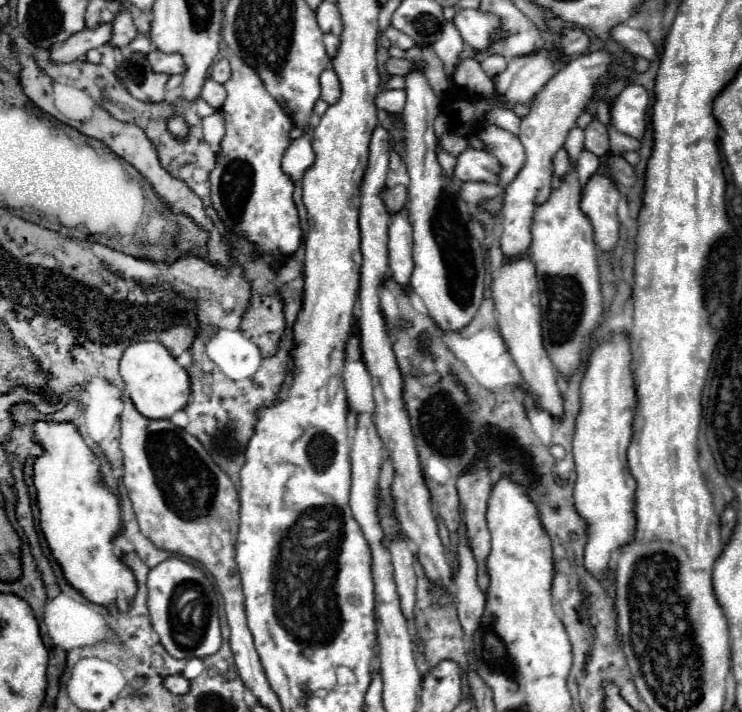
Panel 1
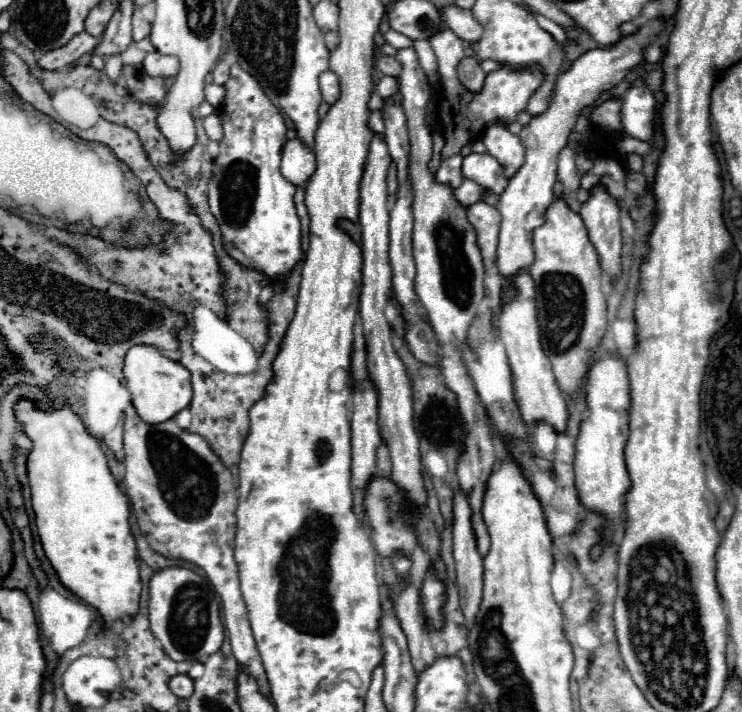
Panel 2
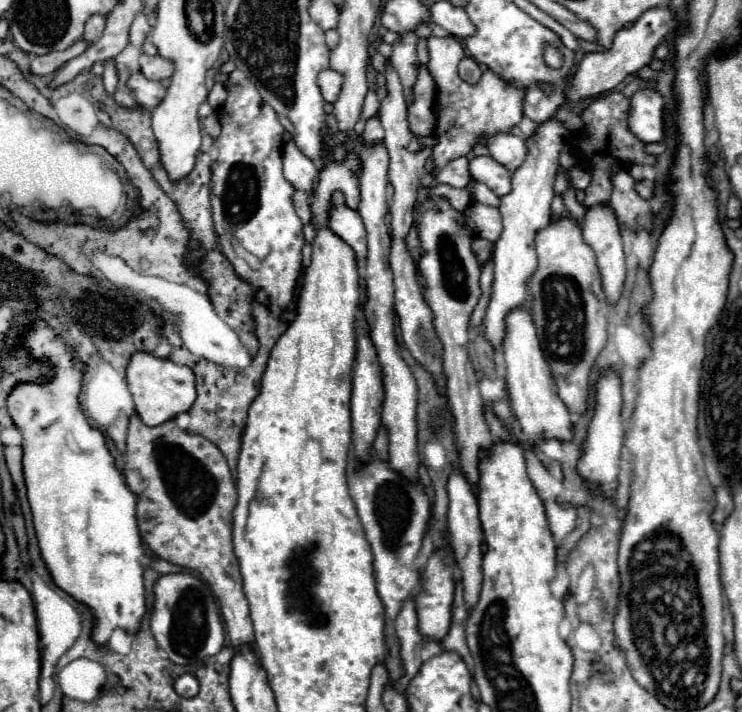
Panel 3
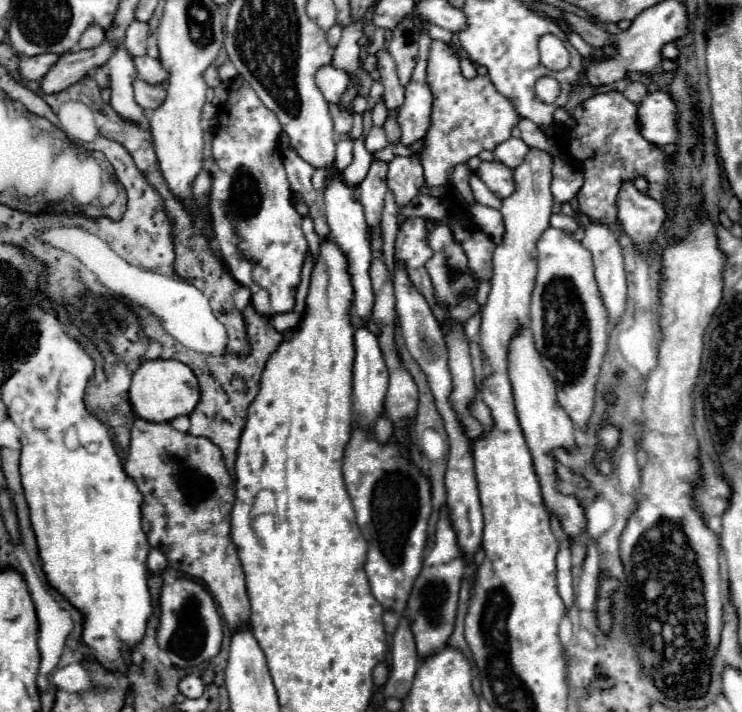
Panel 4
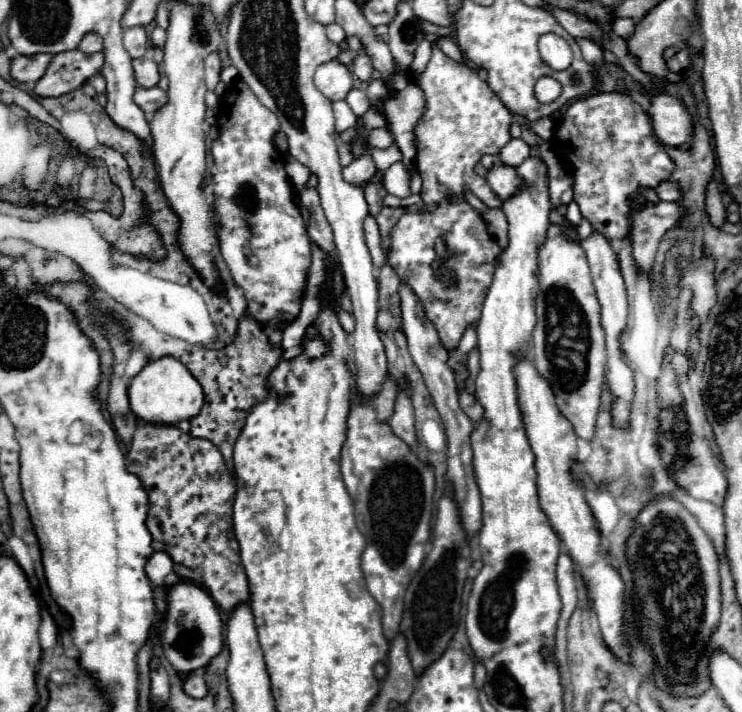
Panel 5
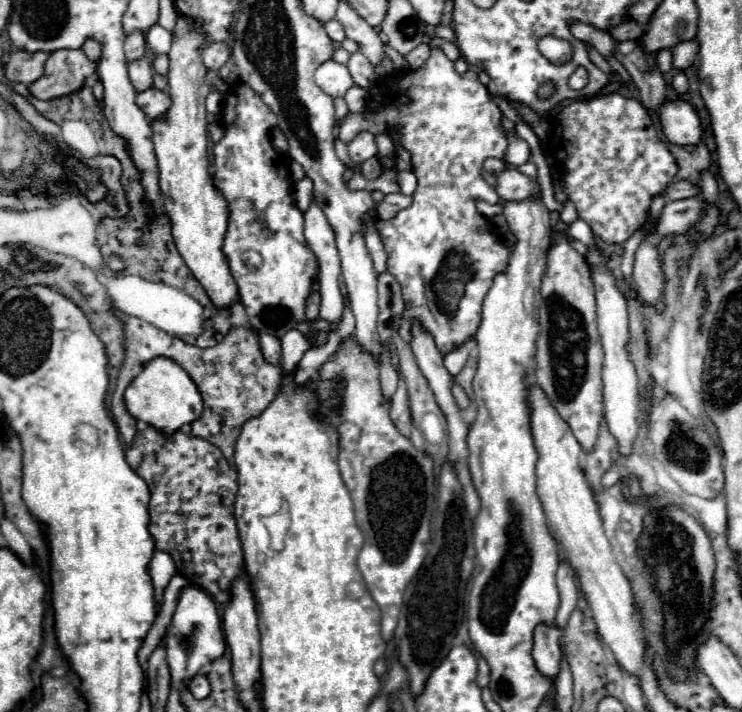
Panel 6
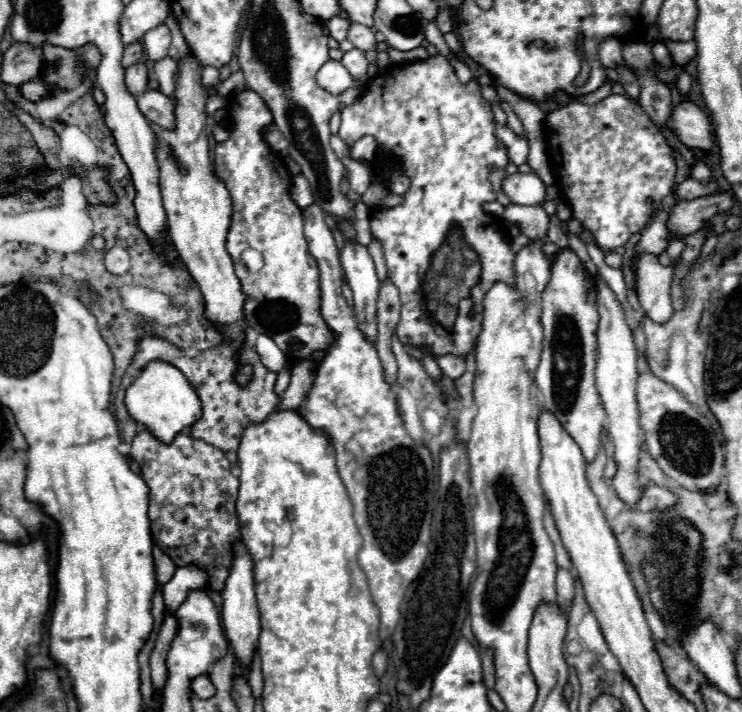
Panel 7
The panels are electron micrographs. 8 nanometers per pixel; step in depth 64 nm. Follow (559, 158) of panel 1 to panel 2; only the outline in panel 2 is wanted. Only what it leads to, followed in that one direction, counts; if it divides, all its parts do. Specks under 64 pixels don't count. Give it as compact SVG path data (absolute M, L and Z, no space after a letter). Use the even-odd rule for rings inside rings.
M568 146L560 152L560 158L558 158L558 180L564 186L562 192L564 192L564 200L566 200L568 208L578 212L582 206L576 198L576 192L580 188L580 174L576 170L576 152Z

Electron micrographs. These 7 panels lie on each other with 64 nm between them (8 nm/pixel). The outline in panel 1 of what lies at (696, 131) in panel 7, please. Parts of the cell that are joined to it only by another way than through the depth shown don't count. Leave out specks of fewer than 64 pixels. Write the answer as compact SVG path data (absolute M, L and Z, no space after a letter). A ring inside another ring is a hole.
M628 84L610 104L610 124L628 136L642 138L646 132L646 114L650 96L644 86Z

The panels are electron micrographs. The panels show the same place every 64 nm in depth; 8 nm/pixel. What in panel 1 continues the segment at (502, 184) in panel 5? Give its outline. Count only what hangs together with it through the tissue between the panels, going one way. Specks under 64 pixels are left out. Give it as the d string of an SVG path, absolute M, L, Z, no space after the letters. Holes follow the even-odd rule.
M468 148L458 156L458 164L454 168L454 174L462 182L488 182L498 184L500 174L500 162L488 152L488 150L472 150Z

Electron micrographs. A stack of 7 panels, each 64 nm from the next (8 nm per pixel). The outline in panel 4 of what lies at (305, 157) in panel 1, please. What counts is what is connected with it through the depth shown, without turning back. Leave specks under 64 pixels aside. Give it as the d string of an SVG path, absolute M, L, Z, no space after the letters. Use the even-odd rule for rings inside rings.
M286 150L284 152L284 168L288 174L288 182L290 188L304 200L304 204L308 206L310 218L314 222L314 232L320 236L322 242L330 240L330 230L324 218L324 210L322 210L322 192L316 192L312 188L312 172L314 168L310 164L306 164L294 150Z

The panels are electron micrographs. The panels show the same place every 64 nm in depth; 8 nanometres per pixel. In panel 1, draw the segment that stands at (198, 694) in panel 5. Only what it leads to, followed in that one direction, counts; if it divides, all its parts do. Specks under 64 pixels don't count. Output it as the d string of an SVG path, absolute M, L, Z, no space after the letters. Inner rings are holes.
M182 674L164 678L164 686L166 686L172 694L186 694L186 692L190 690L190 682L188 682Z

